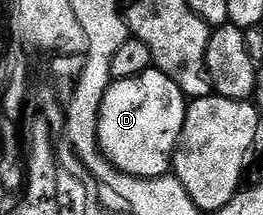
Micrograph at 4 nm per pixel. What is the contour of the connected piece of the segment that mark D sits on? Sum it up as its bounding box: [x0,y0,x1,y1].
[96,69,189,179]

